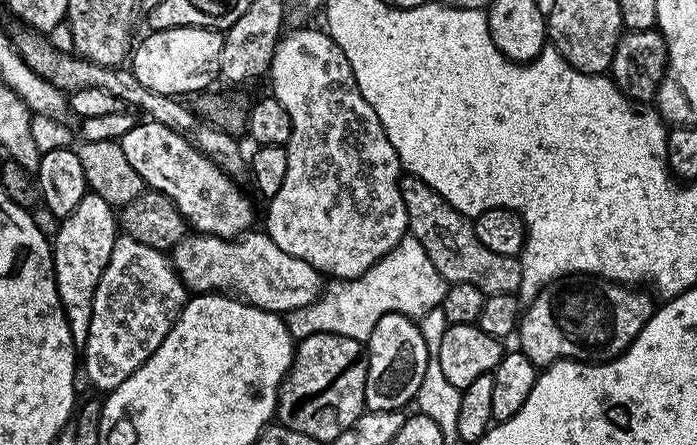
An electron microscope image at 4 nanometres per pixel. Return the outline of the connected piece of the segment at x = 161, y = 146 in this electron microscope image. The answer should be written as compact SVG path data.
M137 122L120 141L122 154L138 170L149 189L170 198L184 216L189 229L227 240L244 235L253 227L252 200L213 160L197 150L182 134L155 122Z

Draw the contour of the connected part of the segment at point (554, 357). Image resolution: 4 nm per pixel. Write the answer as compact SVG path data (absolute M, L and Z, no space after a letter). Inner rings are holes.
M566 276L559 280L554 280L547 284L542 291L523 309L520 323L518 325L518 337L520 336L520 344L518 344L519 351L526 354L526 358L530 358L530 362L534 362L537 366L547 366L555 364L558 360L582 360L585 362L603 362L612 360L616 356L620 356L628 349L634 342L634 338L638 338L638 334L642 330L642 326L646 326L648 319L652 317L654 311L654 303L647 296L647 291L641 290L636 286L629 286L627 284L615 284L612 280L601 280L590 276Z

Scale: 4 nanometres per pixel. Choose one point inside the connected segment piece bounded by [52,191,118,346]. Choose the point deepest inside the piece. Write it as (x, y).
(82, 247)

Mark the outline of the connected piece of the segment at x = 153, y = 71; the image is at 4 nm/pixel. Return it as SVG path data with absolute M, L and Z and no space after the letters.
M171 28L149 31L148 37L137 43L130 53L130 71L146 90L177 98L187 92L203 93L220 75L220 55L223 35L215 28Z

